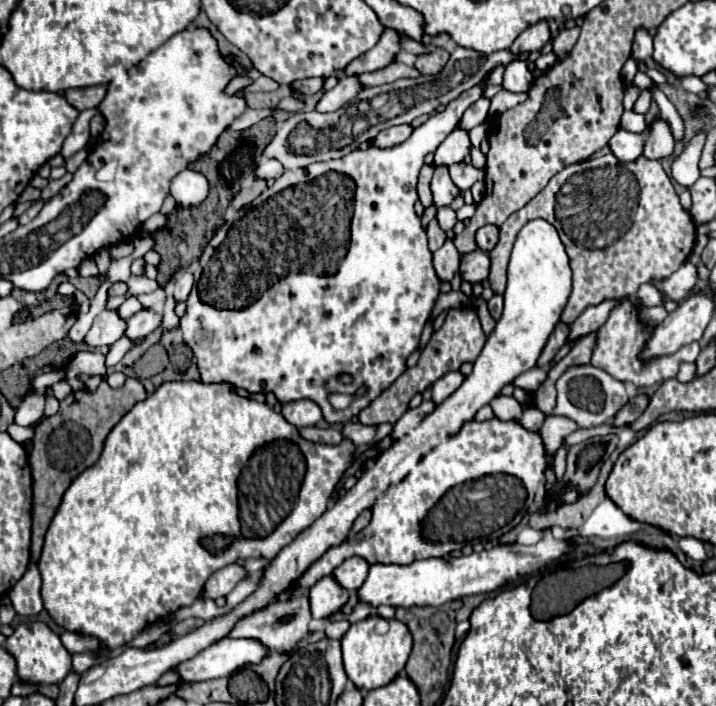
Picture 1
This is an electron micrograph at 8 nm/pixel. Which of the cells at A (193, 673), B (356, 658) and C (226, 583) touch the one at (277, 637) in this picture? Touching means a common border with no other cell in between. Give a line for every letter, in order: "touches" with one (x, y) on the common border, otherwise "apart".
A: touches (251, 638)
B: apart
C: apart

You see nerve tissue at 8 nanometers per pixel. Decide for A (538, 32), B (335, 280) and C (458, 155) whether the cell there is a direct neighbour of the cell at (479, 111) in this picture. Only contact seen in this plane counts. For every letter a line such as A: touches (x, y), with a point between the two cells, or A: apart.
A: apart
B: touches (466, 109)
C: touches (462, 129)

